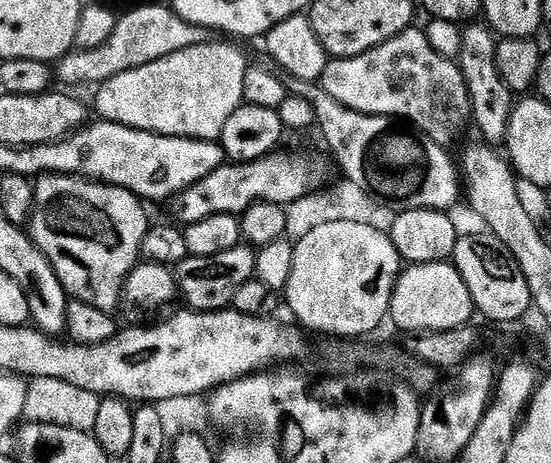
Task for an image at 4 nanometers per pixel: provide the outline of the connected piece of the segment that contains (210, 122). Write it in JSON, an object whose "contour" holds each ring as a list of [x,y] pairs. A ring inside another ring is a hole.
{"contour":[[[209,42],[199,44],[198,46],[190,46],[186,50],[178,50],[178,54],[170,54],[166,58],[158,58],[158,62],[150,62],[146,66],[138,66],[134,70],[126,70],[122,74],[110,78],[106,83],[99,85],[95,89],[96,108],[104,115],[101,117],[110,124],[121,124],[127,128],[137,128],[143,132],[157,132],[159,136],[185,136],[191,140],[210,140],[216,142],[219,141],[222,130],[230,118],[230,114],[234,114],[236,109],[245,103],[244,83],[246,82],[246,70],[248,67],[250,67],[250,60],[244,57],[242,49],[235,48],[232,44],[215,44],[215,42]]]}

